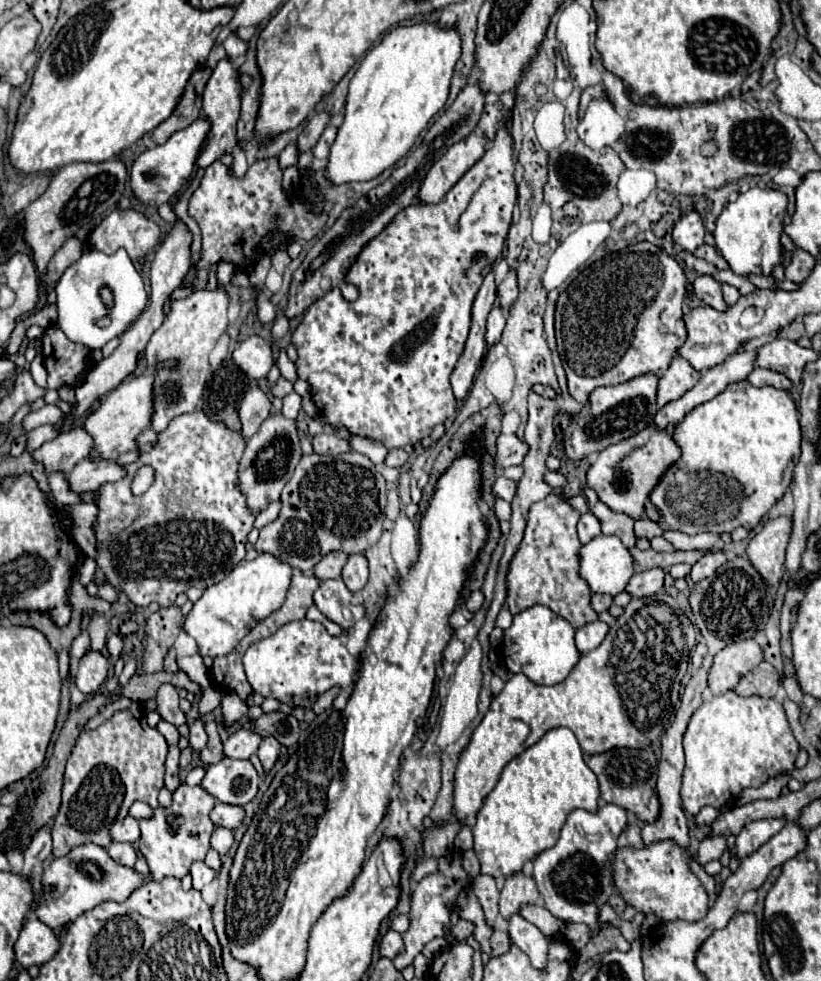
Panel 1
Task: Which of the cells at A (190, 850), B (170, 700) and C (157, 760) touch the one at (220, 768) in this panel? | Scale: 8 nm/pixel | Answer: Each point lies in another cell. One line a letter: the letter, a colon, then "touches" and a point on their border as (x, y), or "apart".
A: touches (207, 792)
B: apart
C: apart

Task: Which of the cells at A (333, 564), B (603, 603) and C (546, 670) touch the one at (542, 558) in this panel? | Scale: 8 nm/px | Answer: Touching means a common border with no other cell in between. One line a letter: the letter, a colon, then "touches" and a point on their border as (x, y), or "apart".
A: apart
B: touches (590, 604)
C: touches (550, 610)

